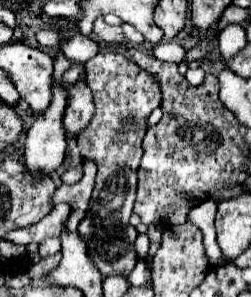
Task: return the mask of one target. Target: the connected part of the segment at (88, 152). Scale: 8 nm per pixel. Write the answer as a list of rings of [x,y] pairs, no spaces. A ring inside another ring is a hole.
[[[115,53],[95,55],[93,59],[89,59],[85,63],[85,69],[89,71],[89,83],[87,85],[93,91],[95,115],[93,115],[89,127],[77,137],[77,147],[79,147],[79,151],[85,159],[95,161],[97,179],[95,179],[95,189],[93,189],[93,197],[91,197],[91,203],[89,203],[87,217],[79,223],[77,231],[87,241],[89,255],[95,261],[95,265],[99,267],[99,271],[103,273],[103,277],[119,275],[119,277],[129,279],[129,275],[131,275],[131,271],[137,263],[137,257],[135,257],[135,251],[133,251],[137,231],[135,231],[135,227],[129,225],[129,217],[131,217],[135,193],[137,193],[137,167],[139,167],[139,161],[141,161],[141,155],[143,155],[141,141],[143,141],[145,131],[147,131],[147,117],[151,115],[151,111],[155,107],[161,105],[161,91],[157,87],[157,81],[149,73],[139,69],[125,55],[115,55]]]

